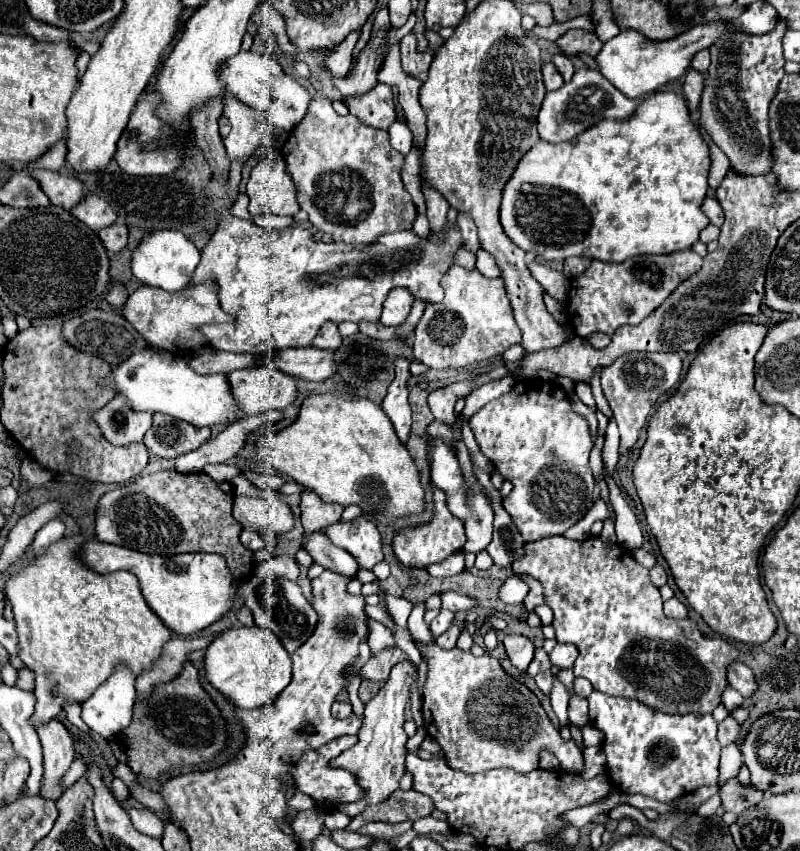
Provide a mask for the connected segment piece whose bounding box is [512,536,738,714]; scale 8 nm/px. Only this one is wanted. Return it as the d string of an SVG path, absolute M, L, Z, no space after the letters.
M564 536L542 538L540 542L526 542L524 558L512 566L514 574L528 574L542 582L546 604L556 618L556 640L572 642L580 654L574 662L574 674L588 678L594 690L608 696L634 698L654 710L668 714L708 714L720 704L720 694L728 686L726 670L738 658L738 650L724 638L702 636L696 624L686 620L672 620L662 612L662 598L652 586L648 570L640 566L634 556L614 544L606 548L600 538L586 538L582 542Z

